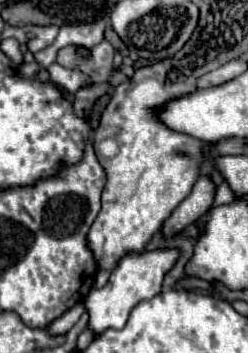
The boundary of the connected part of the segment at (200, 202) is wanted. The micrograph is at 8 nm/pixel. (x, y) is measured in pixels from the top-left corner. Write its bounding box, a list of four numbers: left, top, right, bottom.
[164,177,216,235]

